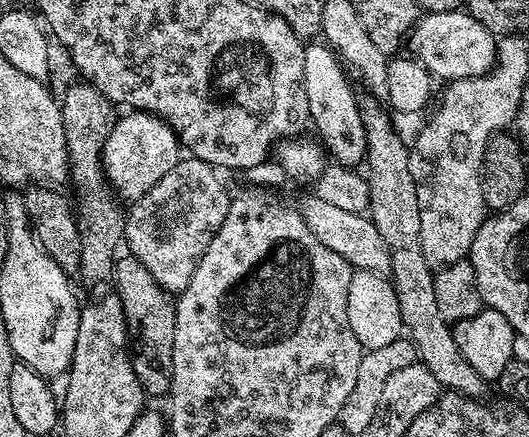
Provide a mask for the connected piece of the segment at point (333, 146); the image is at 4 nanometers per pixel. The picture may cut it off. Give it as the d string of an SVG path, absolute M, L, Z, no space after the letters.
M307 42L304 50L304 89L308 93L312 127L318 130L318 137L333 162L340 163L343 167L357 168L366 158L366 130L360 99L358 103L346 80L347 72L343 64L325 42Z

